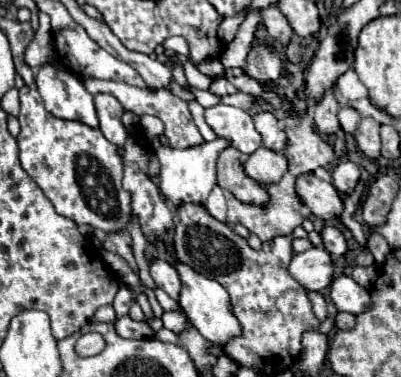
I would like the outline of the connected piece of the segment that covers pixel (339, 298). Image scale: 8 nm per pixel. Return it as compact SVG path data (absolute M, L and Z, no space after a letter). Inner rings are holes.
M340 275L330 285L330 299L336 305L338 311L348 311L352 315L358 315L370 307L370 293L360 287L352 277Z

